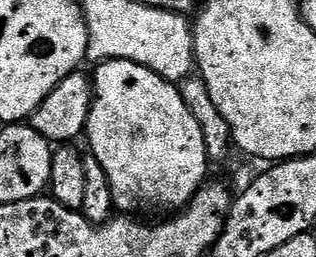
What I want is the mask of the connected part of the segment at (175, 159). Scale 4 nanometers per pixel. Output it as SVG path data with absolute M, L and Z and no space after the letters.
M106 60L93 70L94 101L84 140L90 143L89 155L94 156L96 162L104 166L104 174L108 174L115 209L134 214L137 208L181 210L187 207L198 189L207 183L208 161L202 127L196 122L192 110L188 110L179 85L132 61Z

